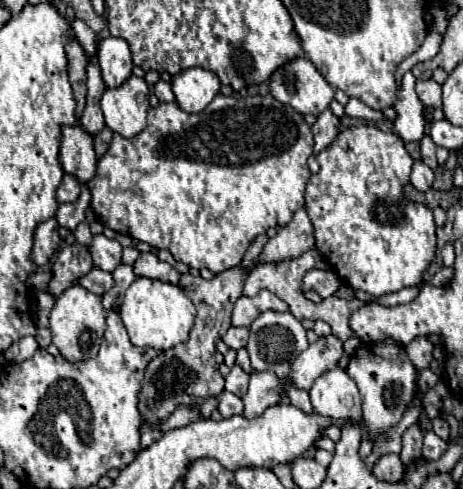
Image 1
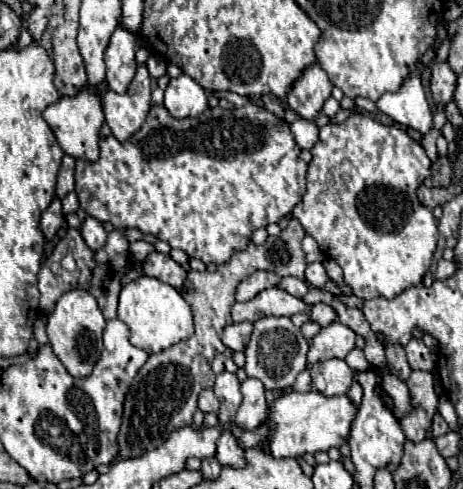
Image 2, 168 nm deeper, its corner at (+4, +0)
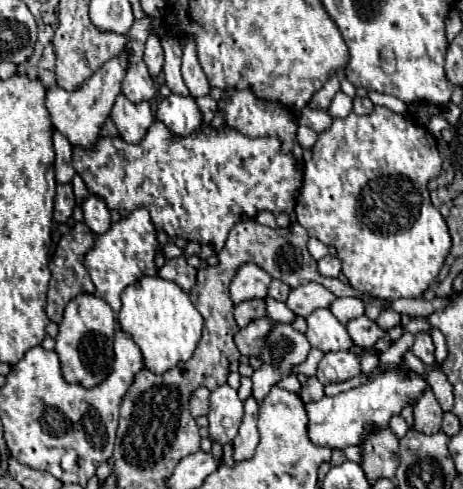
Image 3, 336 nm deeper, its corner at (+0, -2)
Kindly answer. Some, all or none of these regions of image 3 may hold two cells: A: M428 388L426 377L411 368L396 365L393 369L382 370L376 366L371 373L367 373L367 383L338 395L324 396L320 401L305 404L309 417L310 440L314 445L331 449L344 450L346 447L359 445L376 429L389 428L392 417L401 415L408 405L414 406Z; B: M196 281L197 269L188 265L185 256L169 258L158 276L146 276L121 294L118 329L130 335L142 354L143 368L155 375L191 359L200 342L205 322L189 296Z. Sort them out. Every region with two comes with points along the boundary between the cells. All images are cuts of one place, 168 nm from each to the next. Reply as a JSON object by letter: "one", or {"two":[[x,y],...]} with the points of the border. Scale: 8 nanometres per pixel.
{"A":"one","B":{"two":[[158,276],[175,282],[188,294]]}}

